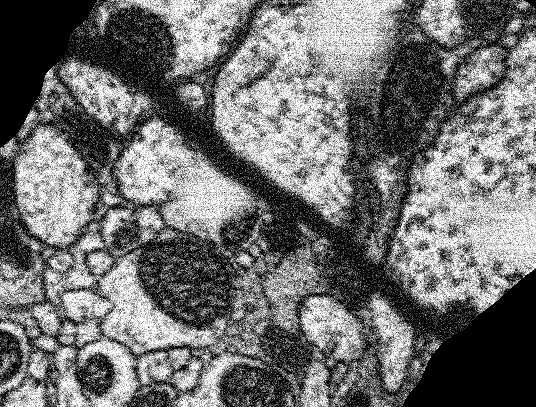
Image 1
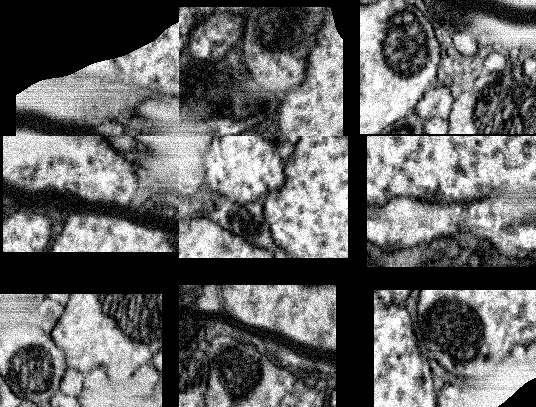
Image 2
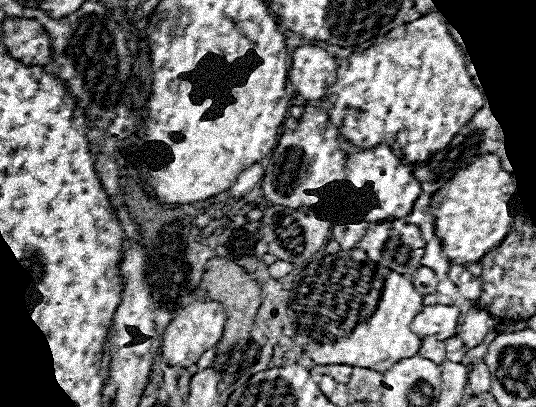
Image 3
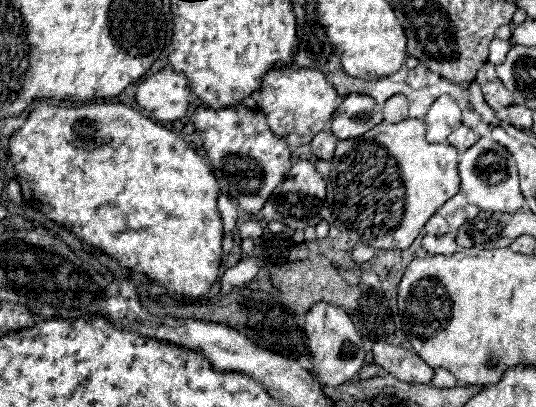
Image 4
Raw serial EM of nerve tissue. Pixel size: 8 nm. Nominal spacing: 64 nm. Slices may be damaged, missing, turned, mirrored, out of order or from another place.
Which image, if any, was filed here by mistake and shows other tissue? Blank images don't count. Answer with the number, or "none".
none

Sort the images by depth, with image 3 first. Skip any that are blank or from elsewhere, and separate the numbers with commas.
3, 1, 4, 2

